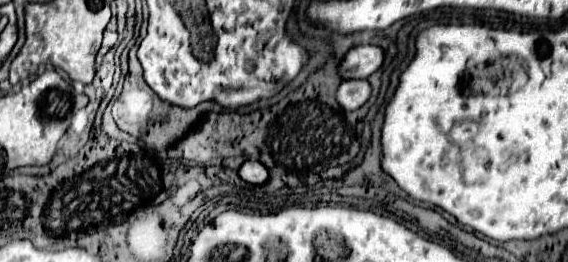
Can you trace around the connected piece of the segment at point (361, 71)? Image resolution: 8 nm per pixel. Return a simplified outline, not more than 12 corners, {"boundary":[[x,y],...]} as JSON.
{"boundary":[[356,46],[338,64],[344,80],[368,78],[382,64],[378,46]]}

